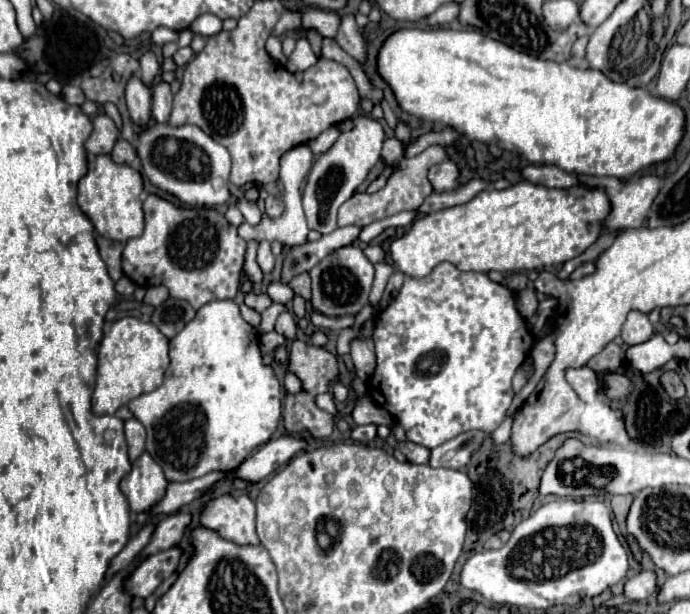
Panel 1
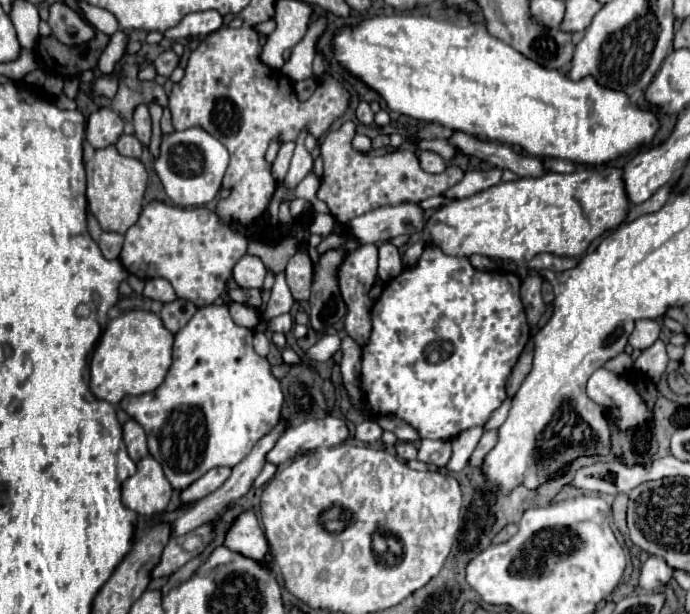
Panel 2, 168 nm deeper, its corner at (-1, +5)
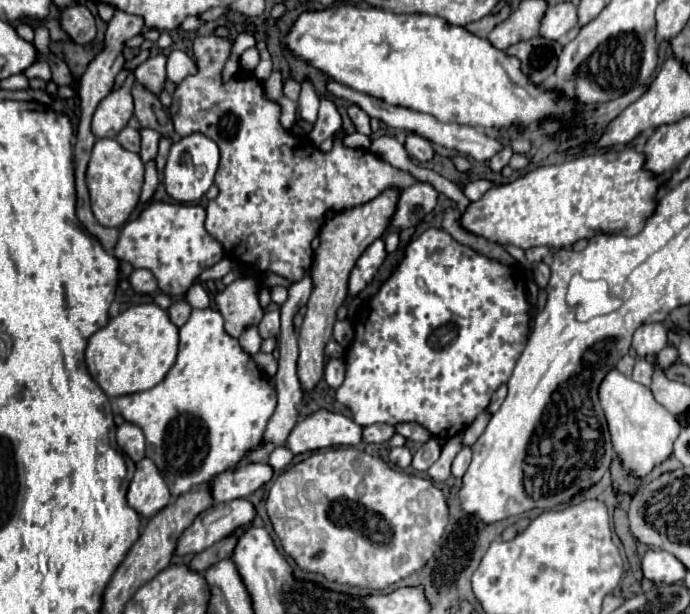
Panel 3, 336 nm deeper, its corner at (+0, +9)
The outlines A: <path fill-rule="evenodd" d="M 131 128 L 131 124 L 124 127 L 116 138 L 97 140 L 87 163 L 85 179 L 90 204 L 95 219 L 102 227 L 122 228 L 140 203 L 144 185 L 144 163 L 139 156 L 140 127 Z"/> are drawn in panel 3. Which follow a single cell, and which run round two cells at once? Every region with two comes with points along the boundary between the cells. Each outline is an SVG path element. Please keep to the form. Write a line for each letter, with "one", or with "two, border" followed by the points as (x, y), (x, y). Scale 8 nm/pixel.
A: two, border (116, 138), (125, 149), (138, 154)

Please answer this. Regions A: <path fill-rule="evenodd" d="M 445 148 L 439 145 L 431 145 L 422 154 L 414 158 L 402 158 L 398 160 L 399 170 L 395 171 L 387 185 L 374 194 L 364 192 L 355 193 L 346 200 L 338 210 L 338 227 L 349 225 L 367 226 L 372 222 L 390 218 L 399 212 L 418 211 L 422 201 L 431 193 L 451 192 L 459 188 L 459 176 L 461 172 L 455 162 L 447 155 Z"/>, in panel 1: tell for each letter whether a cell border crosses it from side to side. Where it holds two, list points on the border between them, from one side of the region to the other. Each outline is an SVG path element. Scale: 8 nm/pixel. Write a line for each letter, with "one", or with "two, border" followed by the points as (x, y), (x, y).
A: two, border (450, 159), (435, 163), (427, 170), (427, 178), (434, 191)

